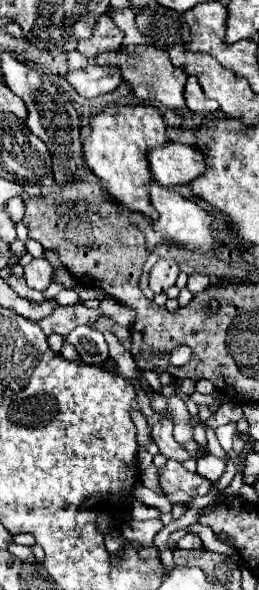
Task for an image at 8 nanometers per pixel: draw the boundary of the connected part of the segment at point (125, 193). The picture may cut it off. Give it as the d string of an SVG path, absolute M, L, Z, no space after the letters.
M150 105L108 107L104 113L90 119L90 127L92 135L84 143L84 159L90 171L108 183L108 193L126 209L158 219L158 213L148 197L148 185L152 183L148 153L154 147L168 143L166 123L158 109Z

